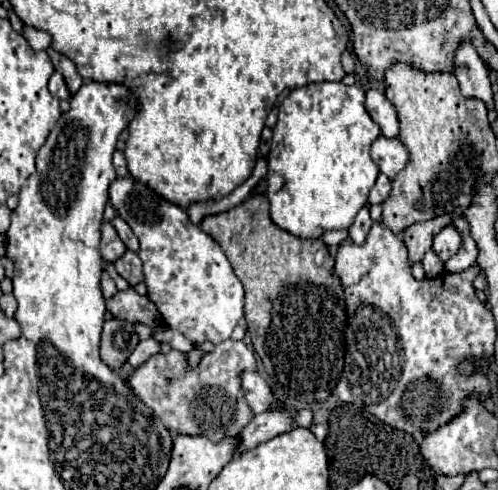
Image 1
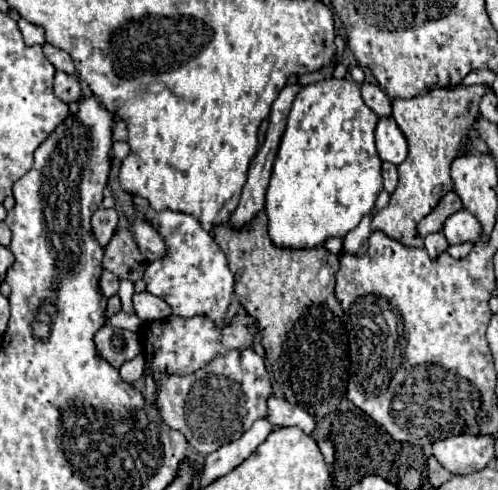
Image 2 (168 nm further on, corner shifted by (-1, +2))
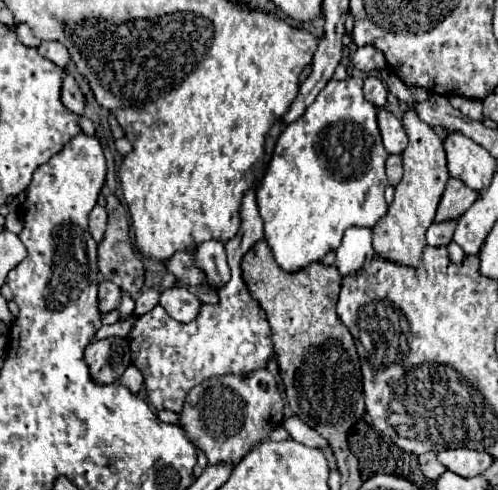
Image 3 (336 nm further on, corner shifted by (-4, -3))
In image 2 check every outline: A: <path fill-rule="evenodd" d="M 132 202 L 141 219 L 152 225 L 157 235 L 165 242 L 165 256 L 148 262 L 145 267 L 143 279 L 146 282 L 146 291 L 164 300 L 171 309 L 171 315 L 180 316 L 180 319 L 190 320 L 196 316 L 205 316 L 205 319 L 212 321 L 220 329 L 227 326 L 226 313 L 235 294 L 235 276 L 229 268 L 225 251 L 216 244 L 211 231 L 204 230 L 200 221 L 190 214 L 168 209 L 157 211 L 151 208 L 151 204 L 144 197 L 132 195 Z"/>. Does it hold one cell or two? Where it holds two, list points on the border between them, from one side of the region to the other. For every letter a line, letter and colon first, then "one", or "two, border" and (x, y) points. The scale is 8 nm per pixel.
A: one

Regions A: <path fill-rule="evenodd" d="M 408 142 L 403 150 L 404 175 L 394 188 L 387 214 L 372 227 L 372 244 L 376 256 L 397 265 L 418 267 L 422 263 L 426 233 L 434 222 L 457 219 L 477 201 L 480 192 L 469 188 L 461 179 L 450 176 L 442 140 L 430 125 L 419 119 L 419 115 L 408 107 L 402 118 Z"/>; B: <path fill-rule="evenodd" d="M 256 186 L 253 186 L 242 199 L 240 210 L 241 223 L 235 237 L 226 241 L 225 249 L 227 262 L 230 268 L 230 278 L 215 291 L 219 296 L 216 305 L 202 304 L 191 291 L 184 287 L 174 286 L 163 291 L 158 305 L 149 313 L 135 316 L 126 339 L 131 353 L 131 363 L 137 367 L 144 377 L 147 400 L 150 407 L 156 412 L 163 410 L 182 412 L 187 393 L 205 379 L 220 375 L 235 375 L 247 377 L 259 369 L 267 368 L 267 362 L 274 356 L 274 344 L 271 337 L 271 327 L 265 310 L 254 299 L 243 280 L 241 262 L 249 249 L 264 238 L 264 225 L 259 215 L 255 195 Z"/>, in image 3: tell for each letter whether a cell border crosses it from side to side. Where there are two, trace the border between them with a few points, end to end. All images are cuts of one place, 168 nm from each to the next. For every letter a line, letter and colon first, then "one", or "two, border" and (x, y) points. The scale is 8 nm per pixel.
A: two, border (450, 176), (442, 190), (435, 211), (434, 221)
B: two, border (158, 304), (180, 322), (192, 320), (198, 314), (202, 304)

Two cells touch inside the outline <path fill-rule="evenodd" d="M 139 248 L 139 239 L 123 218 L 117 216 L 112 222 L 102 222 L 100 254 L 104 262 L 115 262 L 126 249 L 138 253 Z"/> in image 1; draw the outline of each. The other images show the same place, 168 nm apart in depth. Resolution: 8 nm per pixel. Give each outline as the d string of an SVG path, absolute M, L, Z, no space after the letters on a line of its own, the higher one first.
M117 216L113 218L112 226L117 230L119 238L123 241L126 249L133 250L133 252L138 253L140 248L139 239L136 237L133 229L128 226L127 222L124 222L123 218Z
M102 222L101 226L101 241L100 241L100 254L104 262L115 262L125 253L126 247L123 241L119 238L119 234L112 222Z

